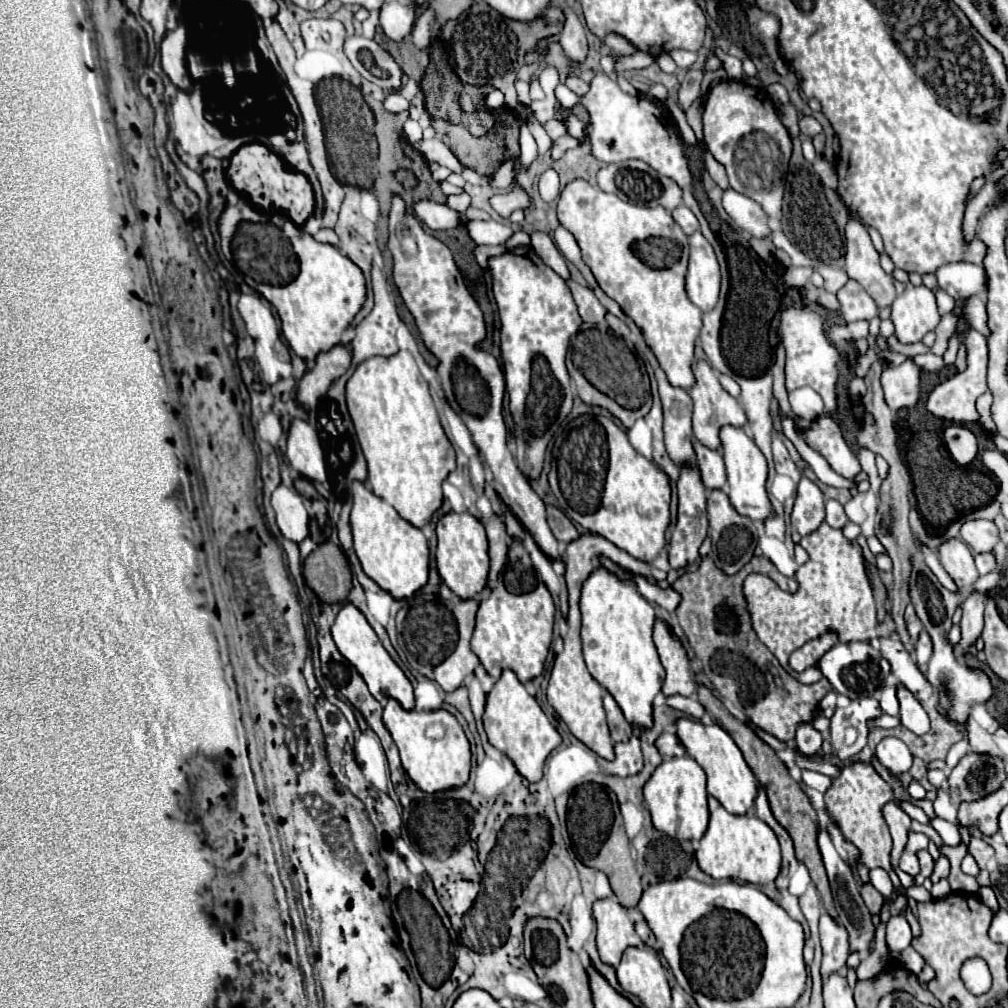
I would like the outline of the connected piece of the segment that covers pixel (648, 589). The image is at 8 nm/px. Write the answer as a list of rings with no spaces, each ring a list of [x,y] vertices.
[[[633,575],[631,581],[635,581],[639,593],[641,593],[645,599],[649,599],[651,603],[655,603],[655,605],[659,605],[659,607],[663,607],[663,609],[669,609],[669,613],[673,613],[673,611],[677,609],[681,597],[677,595],[677,592],[672,587],[662,589],[661,587],[657,587],[657,585],[647,583],[647,581],[645,581],[643,577],[639,577],[639,575]]]

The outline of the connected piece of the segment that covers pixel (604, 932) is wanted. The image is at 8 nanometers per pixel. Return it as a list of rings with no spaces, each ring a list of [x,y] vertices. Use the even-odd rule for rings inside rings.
[[[599,899],[593,903],[593,916],[597,921],[597,949],[603,963],[617,967],[621,953],[627,947],[641,945],[635,925],[627,915],[627,909],[613,899]]]

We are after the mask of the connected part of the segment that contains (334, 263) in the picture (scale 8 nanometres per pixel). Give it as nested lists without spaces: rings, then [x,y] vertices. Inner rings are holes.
[[[241,199],[237,207],[227,205],[219,219],[221,247],[229,261],[237,259],[245,283],[277,309],[287,345],[297,357],[311,363],[319,353],[329,351],[341,341],[343,329],[353,321],[365,301],[365,277],[351,259],[337,251],[337,247],[317,243],[291,221],[283,223],[281,229],[265,221],[267,217],[245,199]]]

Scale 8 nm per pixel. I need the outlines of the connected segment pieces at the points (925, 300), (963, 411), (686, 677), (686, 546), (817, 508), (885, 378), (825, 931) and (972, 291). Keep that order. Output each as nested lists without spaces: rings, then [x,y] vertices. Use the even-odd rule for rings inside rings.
[[[907,285],[907,289],[891,305],[891,321],[901,343],[917,343],[925,333],[933,331],[941,319],[935,293],[925,285]]]
[[[969,331],[965,337],[965,347],[967,347],[967,369],[963,373],[953,375],[949,381],[937,385],[929,399],[927,399],[927,411],[933,413],[935,417],[949,419],[955,423],[973,423],[979,421],[979,411],[975,407],[975,401],[979,395],[987,391],[987,341],[979,331]]]
[[[657,619],[655,631],[653,631],[653,641],[661,659],[661,665],[665,667],[665,681],[663,681],[663,695],[683,695],[691,697],[697,689],[691,669],[689,669],[689,657],[687,651],[677,635],[673,635],[667,629],[667,623],[663,619]]]
[[[689,467],[681,469],[681,477],[677,481],[677,494],[677,527],[675,527],[671,541],[669,541],[669,565],[671,565],[671,569],[683,569],[683,567],[693,565],[697,561],[699,547],[701,547],[703,539],[707,537],[707,527],[709,527],[705,489],[703,489],[703,483],[701,483],[697,469],[689,469]]]
[[[801,477],[795,505],[791,511],[791,523],[799,535],[813,533],[825,521],[825,499],[815,483]]]
[[[911,359],[894,368],[887,368],[881,375],[884,398],[893,411],[913,407],[919,399],[919,373],[921,369]]]
[[[821,913],[819,919],[819,933],[821,933],[821,947],[823,947],[823,963],[821,963],[821,975],[823,979],[837,969],[841,969],[849,957],[847,949],[847,929],[839,925],[837,919],[833,919],[829,913]]]
[[[947,263],[935,271],[939,287],[953,299],[985,293],[985,271],[973,263]]]

